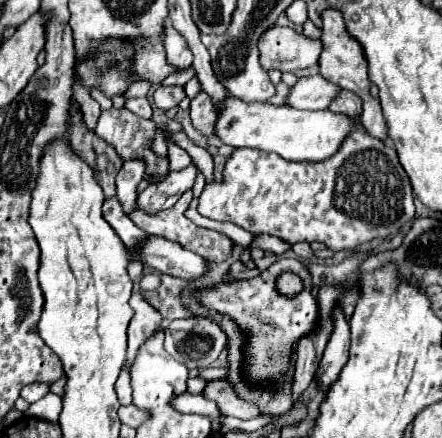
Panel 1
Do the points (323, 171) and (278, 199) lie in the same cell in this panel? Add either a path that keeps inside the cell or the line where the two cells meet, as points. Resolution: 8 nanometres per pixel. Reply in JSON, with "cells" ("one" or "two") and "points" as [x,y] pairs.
{"cells":"one","points":[[313,186]]}

